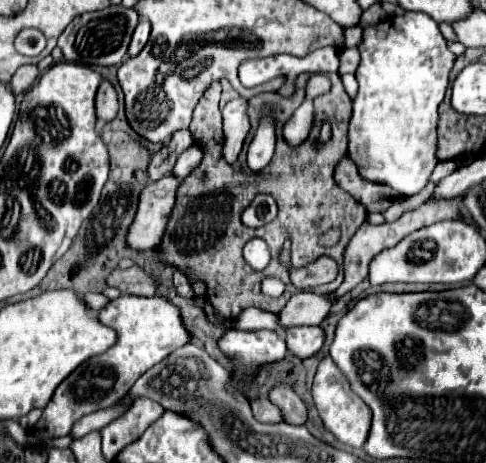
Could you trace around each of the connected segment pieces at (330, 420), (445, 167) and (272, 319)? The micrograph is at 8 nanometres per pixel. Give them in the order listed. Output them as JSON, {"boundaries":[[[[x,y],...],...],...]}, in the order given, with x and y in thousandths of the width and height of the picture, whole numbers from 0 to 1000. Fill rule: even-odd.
{"boundaries":[[[[667,771],[654,788],[646,832],[642,832],[642,857],[646,857],[646,870],[654,879],[658,901],[667,909],[667,922],[679,927],[695,952],[704,952],[720,965],[745,965],[749,961],[757,931],[761,931],[765,892],[753,879],[753,870],[720,840],[716,819],[695,801],[695,793],[687,788],[687,780],[679,771]]],[[[909,348],[909,352],[901,352],[897,356],[897,365],[893,365],[889,378],[885,378],[885,395],[901,395],[905,387],[914,387],[918,378],[926,378],[930,369],[938,369],[938,352],[934,348]]],[[[514,663],[506,672],[498,672],[498,680],[490,680],[490,689],[477,693],[481,711],[498,711],[498,715],[527,715],[527,711],[572,711],[572,693],[564,676]]]]}

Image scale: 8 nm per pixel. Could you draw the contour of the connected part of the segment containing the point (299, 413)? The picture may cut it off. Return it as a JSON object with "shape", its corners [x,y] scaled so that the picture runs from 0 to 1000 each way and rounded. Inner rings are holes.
{"shape":[[[576,827],[556,840],[551,857],[556,857],[556,866],[564,866],[580,883],[588,914],[626,918],[634,909],[634,883],[601,832]]]}

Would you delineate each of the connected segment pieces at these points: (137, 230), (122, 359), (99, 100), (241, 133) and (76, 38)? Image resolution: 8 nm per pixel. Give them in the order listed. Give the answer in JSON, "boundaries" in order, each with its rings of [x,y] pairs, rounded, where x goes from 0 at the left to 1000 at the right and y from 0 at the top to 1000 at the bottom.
{"boundaries":[[[[346,378],[329,391],[305,395],[284,421],[284,451],[276,464],[276,482],[263,490],[259,529],[296,542],[321,538],[333,516],[333,499],[342,495],[342,473],[358,447],[358,417],[366,408],[366,387]]],[[[247,637],[206,667],[202,693],[239,715],[239,741],[210,767],[185,771],[181,780],[160,788],[119,832],[86,892],[86,905],[70,922],[70,940],[78,940],[82,948],[132,944],[165,901],[202,883],[230,879],[263,849],[263,840],[288,810],[296,810],[354,758],[362,758],[362,749],[374,749],[383,745],[383,737],[391,737],[391,724],[370,689],[370,667],[337,641]]],[[[210,175],[198,201],[198,253],[210,261],[230,261],[243,244],[243,205],[222,175]]],[[[502,210],[477,214],[457,235],[461,253],[461,309],[457,309],[457,335],[469,343],[469,352],[486,352],[502,300],[514,283],[514,257],[510,257],[510,218]]],[[[226,11],[210,24],[173,28],[156,37],[123,76],[119,102],[132,114],[136,132],[169,136],[169,140],[243,140],[259,123],[267,80],[276,58],[284,54],[284,28],[276,19],[259,19],[255,11]]]]}

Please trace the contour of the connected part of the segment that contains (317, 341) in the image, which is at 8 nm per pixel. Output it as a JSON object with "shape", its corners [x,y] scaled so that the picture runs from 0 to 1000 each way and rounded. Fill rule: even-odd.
{"shape":[[[621,702],[621,706],[588,711],[593,758],[601,758],[617,775],[630,775],[654,762],[667,745],[667,732],[671,732],[671,715],[658,702],[646,702],[646,706]]]}

